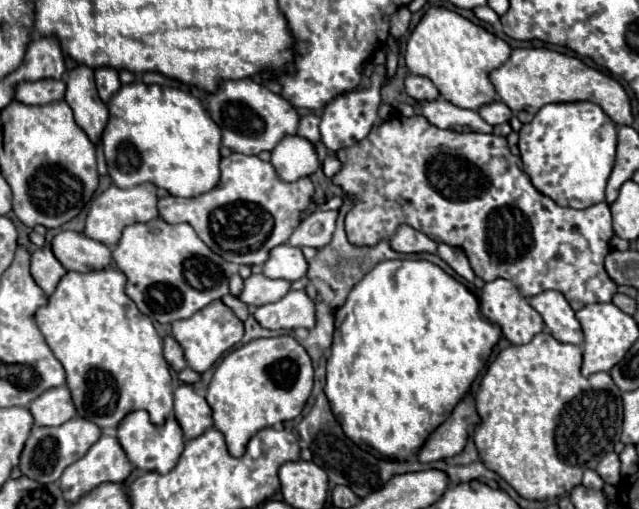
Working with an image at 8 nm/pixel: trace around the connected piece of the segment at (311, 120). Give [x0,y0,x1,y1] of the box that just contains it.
[297,113,321,143]

